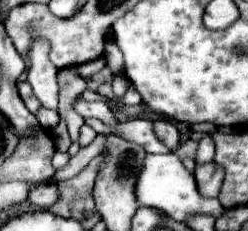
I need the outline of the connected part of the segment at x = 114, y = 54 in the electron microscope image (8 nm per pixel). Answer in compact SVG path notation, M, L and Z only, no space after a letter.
M108 39L108 41L106 41L104 57L106 57L108 67L110 67L110 71L112 71L114 75L118 75L118 73L122 73L122 71L124 71L124 59L122 59L122 51L118 49L118 45L116 45L112 39Z

